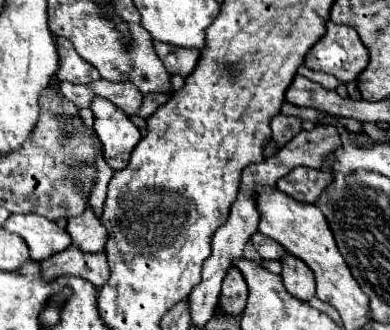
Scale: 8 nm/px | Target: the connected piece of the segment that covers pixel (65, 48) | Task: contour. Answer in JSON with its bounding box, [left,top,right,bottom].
[58,37,100,83]

